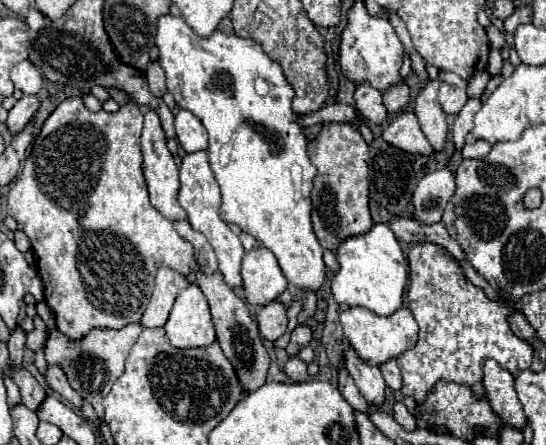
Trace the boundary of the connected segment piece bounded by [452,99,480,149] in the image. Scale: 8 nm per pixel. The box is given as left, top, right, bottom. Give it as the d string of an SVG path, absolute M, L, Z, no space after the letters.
M468 99L468 103L462 107L462 111L458 113L454 127L452 127L452 139L454 139L454 147L462 149L464 147L464 137L472 131L474 127L474 113L480 109L480 99Z

